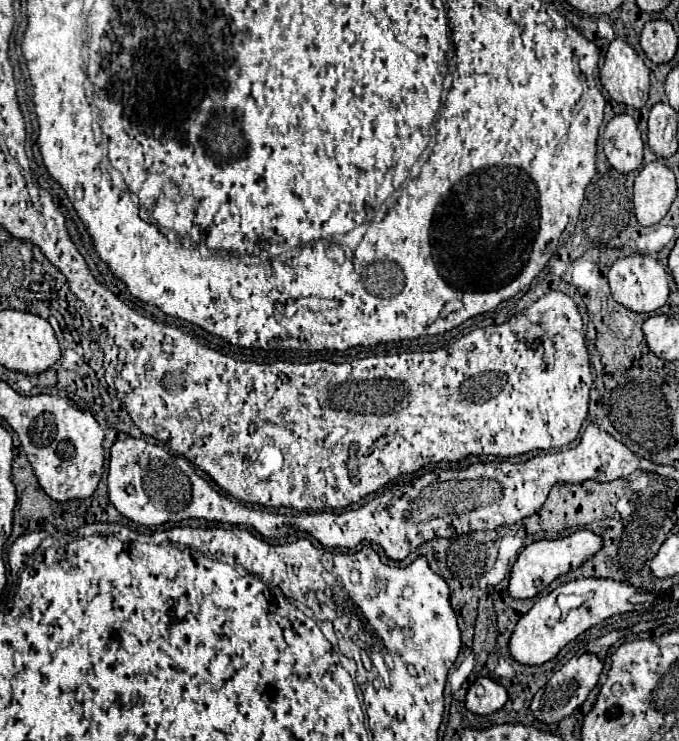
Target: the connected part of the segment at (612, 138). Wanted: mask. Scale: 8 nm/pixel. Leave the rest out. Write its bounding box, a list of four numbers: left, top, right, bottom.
[603,114,643,174]

